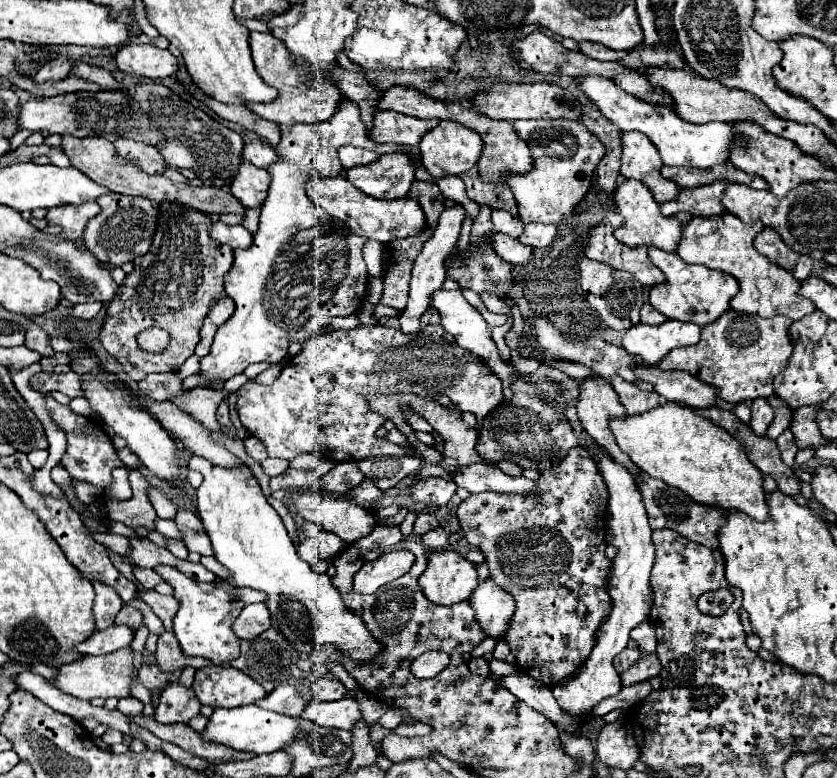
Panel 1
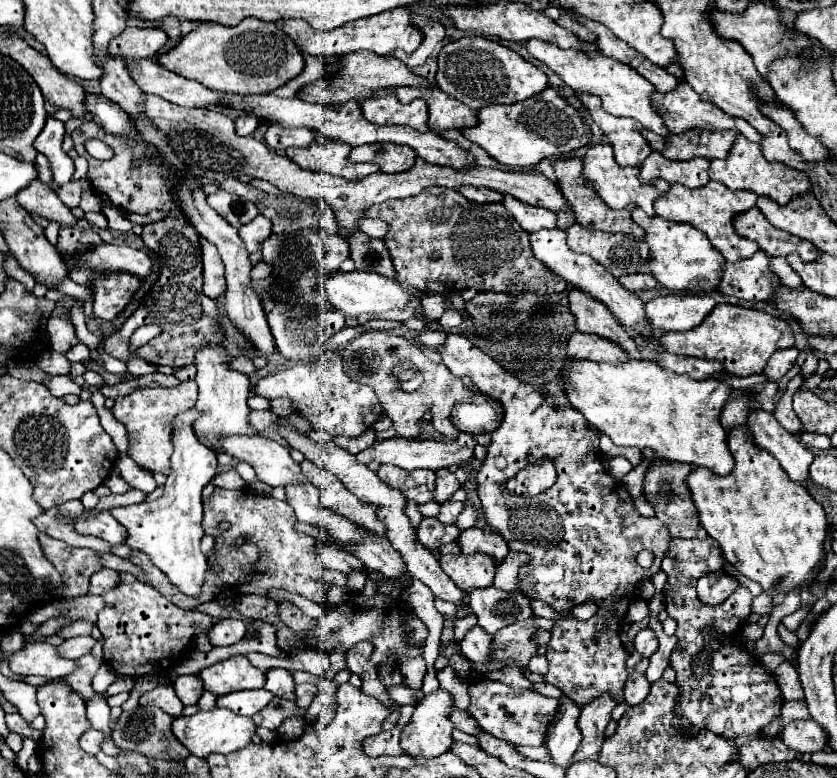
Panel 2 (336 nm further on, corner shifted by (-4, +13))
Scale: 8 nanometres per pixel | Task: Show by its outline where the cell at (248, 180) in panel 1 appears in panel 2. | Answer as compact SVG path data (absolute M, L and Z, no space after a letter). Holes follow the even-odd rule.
M256 203L256 207L258 207L260 215L258 215L254 221L246 223L246 225L240 229L240 239L246 243L246 249L248 249L248 253L250 253L250 261L252 261L252 263L258 263L258 253L260 253L262 241L264 241L266 237L270 237L270 233L272 233L272 221L262 215L262 211L264 211L266 207L264 207L262 203Z

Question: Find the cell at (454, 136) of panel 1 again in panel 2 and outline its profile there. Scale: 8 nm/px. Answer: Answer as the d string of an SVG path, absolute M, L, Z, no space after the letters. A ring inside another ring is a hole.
M438 87L434 89L396 89L401 103L411 102L411 97L422 97L428 103L430 111L430 131L444 133L450 129L464 129L478 125L478 117L466 105L456 101L454 97L442 93Z

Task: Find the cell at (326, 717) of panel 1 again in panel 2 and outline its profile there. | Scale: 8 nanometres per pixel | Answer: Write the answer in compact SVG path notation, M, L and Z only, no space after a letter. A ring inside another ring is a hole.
M286 669L266 671L266 685L264 687L268 691L272 691L276 697L282 697L282 699L294 699L296 697L296 693L294 693L296 683Z

